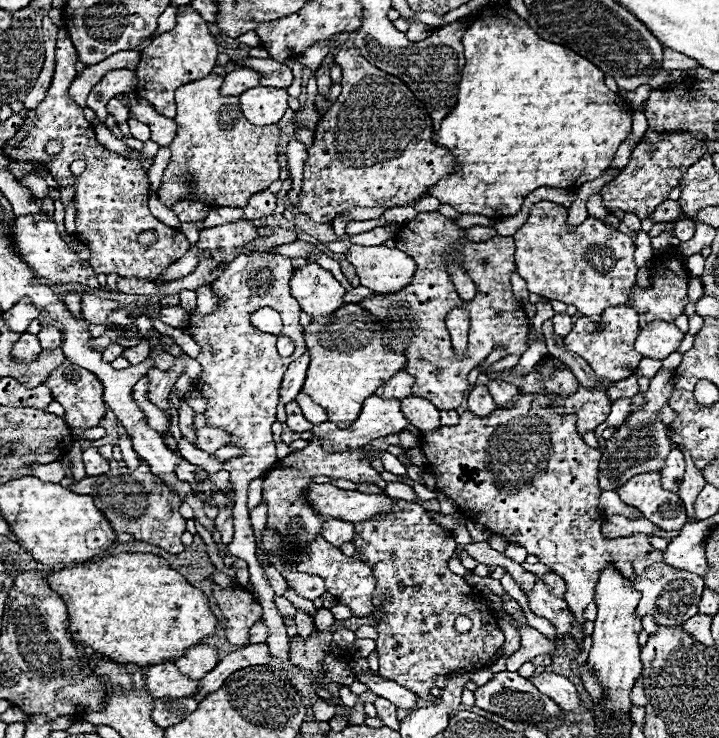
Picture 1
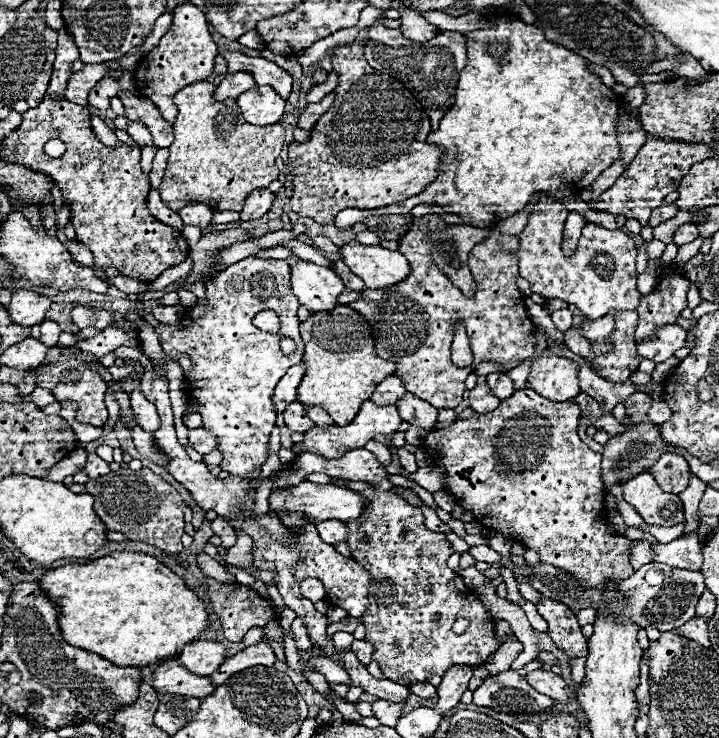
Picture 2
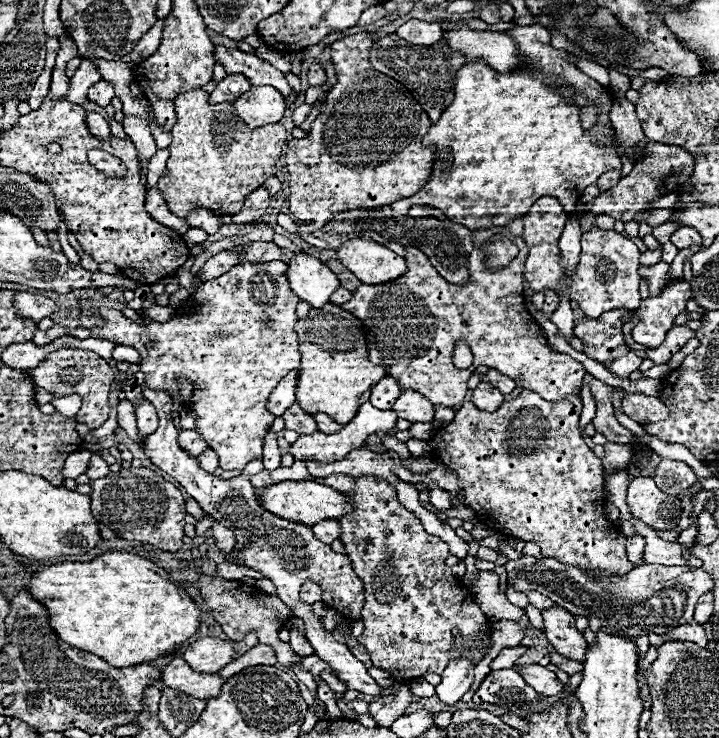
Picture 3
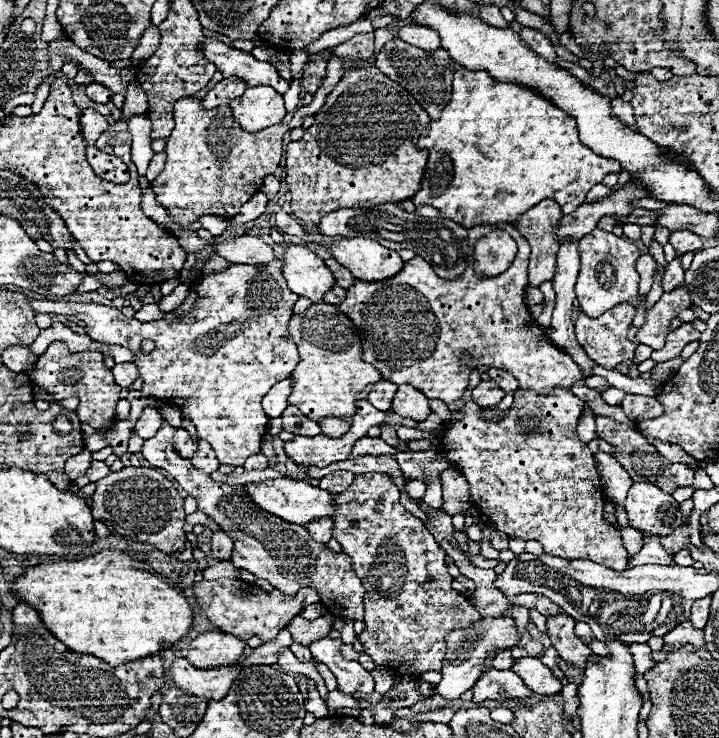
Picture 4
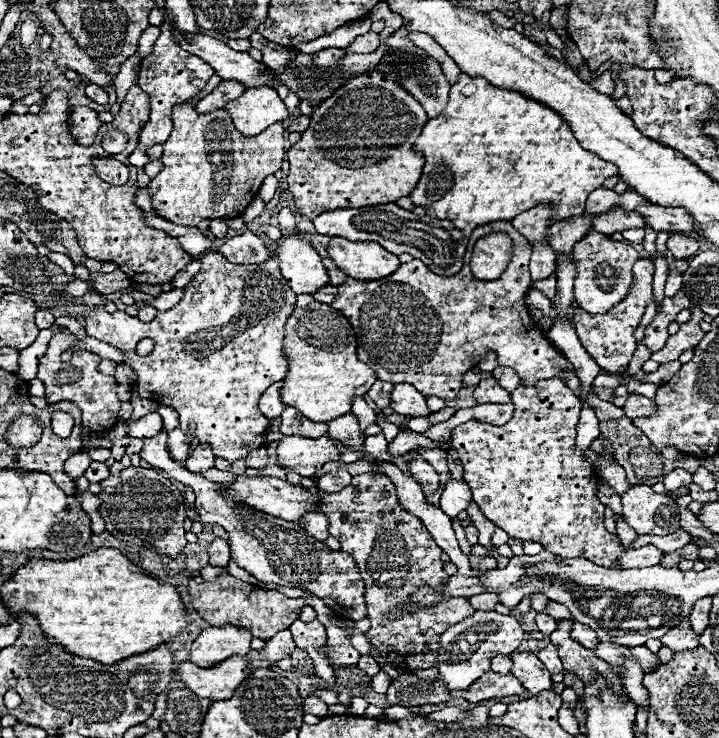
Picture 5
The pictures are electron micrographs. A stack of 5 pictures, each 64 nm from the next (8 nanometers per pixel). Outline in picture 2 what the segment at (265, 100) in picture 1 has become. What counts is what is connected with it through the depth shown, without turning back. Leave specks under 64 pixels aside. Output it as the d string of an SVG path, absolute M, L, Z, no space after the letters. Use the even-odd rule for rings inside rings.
M256 86L252 90L246 90L238 96L238 106L246 118L248 124L254 126L268 126L280 122L286 100L278 96L270 86Z

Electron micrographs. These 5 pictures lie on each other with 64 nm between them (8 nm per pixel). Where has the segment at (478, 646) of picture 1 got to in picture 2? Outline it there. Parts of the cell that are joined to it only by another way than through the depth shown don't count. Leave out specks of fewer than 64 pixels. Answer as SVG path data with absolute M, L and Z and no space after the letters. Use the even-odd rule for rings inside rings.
M374 486L372 490L362 492L368 502L372 502L372 510L364 514L364 518L356 518L356 522L348 522L350 536L348 546L352 556L370 572L372 576L372 590L370 590L370 606L362 616L368 634L364 640L374 644L372 658L380 664L384 676L392 682L414 686L418 682L428 682L432 674L444 674L450 666L466 664L466 666L480 666L494 654L500 646L500 640L494 634L494 620L486 612L484 604L474 596L474 592L464 594L470 590L462 578L446 566L450 558L452 544L446 540L442 532L432 532L424 526L424 516L392 516L392 508L384 508L384 500L390 500L386 490ZM458 618L470 620L470 626L464 634L454 634L452 624Z

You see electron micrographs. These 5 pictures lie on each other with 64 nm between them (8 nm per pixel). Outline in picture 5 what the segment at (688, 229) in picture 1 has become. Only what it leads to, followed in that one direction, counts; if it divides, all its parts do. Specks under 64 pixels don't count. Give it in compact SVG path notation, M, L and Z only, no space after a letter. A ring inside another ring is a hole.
M672 234L668 238L668 250L674 254L676 260L694 256L698 252L698 246L700 244L698 244L696 238L690 238L690 236L684 236L684 234Z

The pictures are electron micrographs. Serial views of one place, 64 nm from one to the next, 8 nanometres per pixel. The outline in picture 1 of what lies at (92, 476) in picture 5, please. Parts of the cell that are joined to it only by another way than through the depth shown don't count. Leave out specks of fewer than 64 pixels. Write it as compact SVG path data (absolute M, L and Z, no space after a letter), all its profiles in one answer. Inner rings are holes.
M88 448L84 450L84 464L86 464L86 474L96 476L96 474L104 474L108 472L108 460L102 458L102 454L98 452L98 448Z

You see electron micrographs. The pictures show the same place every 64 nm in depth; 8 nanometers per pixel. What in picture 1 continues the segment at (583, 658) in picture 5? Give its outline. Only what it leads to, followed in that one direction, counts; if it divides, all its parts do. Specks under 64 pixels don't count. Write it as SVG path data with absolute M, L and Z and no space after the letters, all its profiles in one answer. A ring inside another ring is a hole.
M540 578L534 582L534 588L524 594L528 598L530 610L556 626L556 638L562 638L568 632L572 634L572 626L576 626L576 622L568 610L568 604L562 598L552 596L548 586Z

